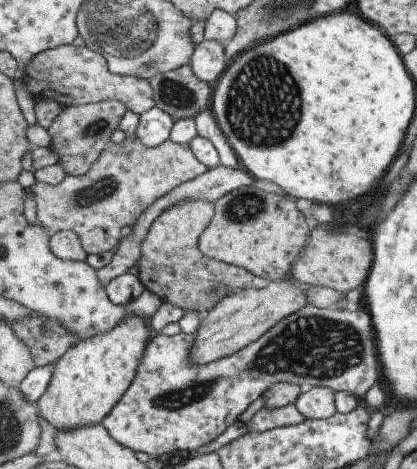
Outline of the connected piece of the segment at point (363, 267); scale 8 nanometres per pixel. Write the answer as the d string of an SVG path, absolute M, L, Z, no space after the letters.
M318 224L309 235L302 257L293 266L291 278L305 286L327 286L340 293L359 289L367 278L372 261L371 242L357 234L334 233Z

